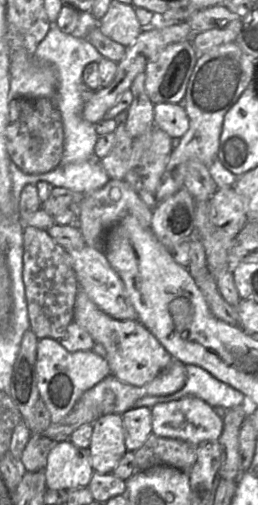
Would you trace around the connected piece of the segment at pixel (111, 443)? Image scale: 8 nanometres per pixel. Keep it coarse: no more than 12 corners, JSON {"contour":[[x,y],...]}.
{"contour":[[122,414],[95,420],[95,472],[113,473],[127,452]]}

